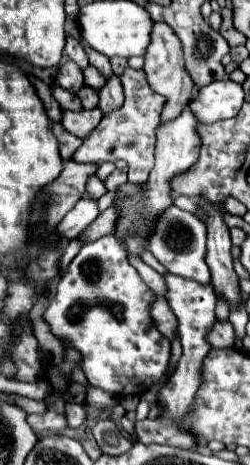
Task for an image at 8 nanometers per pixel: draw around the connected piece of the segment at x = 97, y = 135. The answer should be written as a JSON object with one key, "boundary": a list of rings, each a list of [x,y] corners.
{"boundary":[[[126,67],[126,71],[120,75],[122,87],[124,87],[124,105],[120,111],[108,113],[102,117],[100,125],[84,139],[82,147],[74,153],[74,161],[78,163],[104,163],[104,161],[126,161],[128,163],[128,181],[142,183],[150,169],[152,169],[152,153],[154,153],[154,127],[158,125],[158,119],[162,113],[163,105],[160,105],[160,95],[156,95],[148,83],[142,71]]]}

